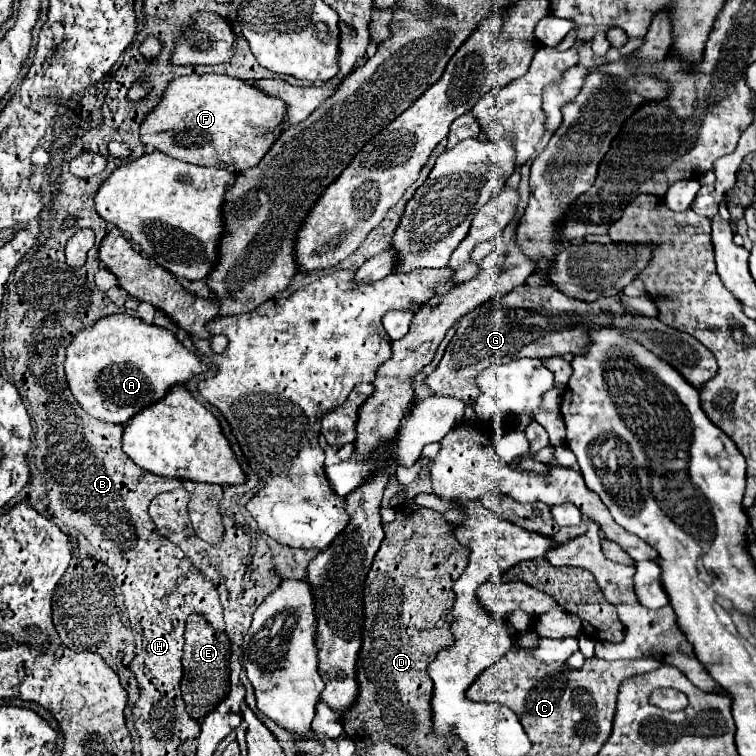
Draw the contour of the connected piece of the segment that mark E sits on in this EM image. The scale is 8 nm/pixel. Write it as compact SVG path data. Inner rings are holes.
M189 616L185 626L185 648L183 648L183 678L181 678L181 696L185 700L187 712L199 724L203 718L213 712L229 694L229 656L231 642L229 638L211 628L203 616Z

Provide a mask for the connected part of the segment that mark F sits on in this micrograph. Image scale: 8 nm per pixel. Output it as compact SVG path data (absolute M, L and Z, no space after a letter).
M191 74L177 76L169 80L159 104L145 116L141 122L141 142L151 146L171 158L179 158L189 164L199 164L207 168L231 168L231 172L243 172L259 164L259 160L267 154L273 142L279 136L279 124L285 118L285 104L281 100L259 92L243 80L225 76L225 74Z

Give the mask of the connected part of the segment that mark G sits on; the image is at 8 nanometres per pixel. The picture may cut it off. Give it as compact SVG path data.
M521 286L497 300L489 300L477 312L463 316L459 328L449 342L439 366L425 378L425 384L435 396L451 396L465 404L471 404L479 396L475 378L493 364L503 364L515 358L551 358L571 354L583 354L591 346L589 330L599 326L613 326L621 330L623 336L629 336L643 344L649 352L671 364L681 372L691 386L699 388L717 374L715 356L693 336L665 326L657 318L647 318L629 312L619 296L599 298L595 302L583 302L577 298L567 298L555 286Z

